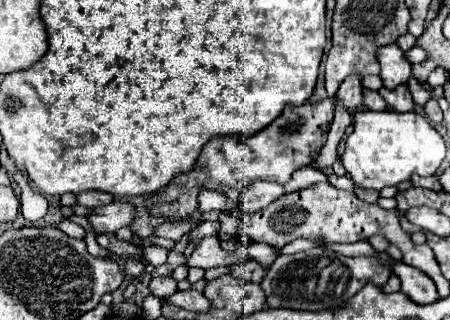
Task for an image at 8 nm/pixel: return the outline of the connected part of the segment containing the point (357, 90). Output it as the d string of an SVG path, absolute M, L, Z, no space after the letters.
M352 73L352 75L348 75L344 81L342 81L342 85L340 85L340 89L338 89L338 93L336 93L336 97L334 97L336 101L340 101L340 103L344 103L350 111L354 109L354 107L358 107L358 105L362 105L362 75L358 75L358 73Z

